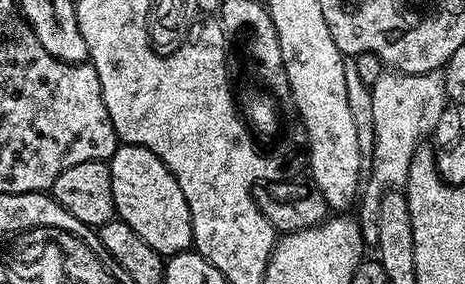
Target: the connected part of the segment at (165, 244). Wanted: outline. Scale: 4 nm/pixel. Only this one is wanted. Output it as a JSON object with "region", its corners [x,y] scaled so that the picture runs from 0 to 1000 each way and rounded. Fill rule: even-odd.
{"region":[[[260,507],[232,560],[232,577],[249,764],[290,803],[333,887],[351,901],[400,891],[415,866],[411,746],[402,732],[402,690],[394,690],[394,662],[385,662],[385,634],[368,620],[351,563],[305,514]]]}

